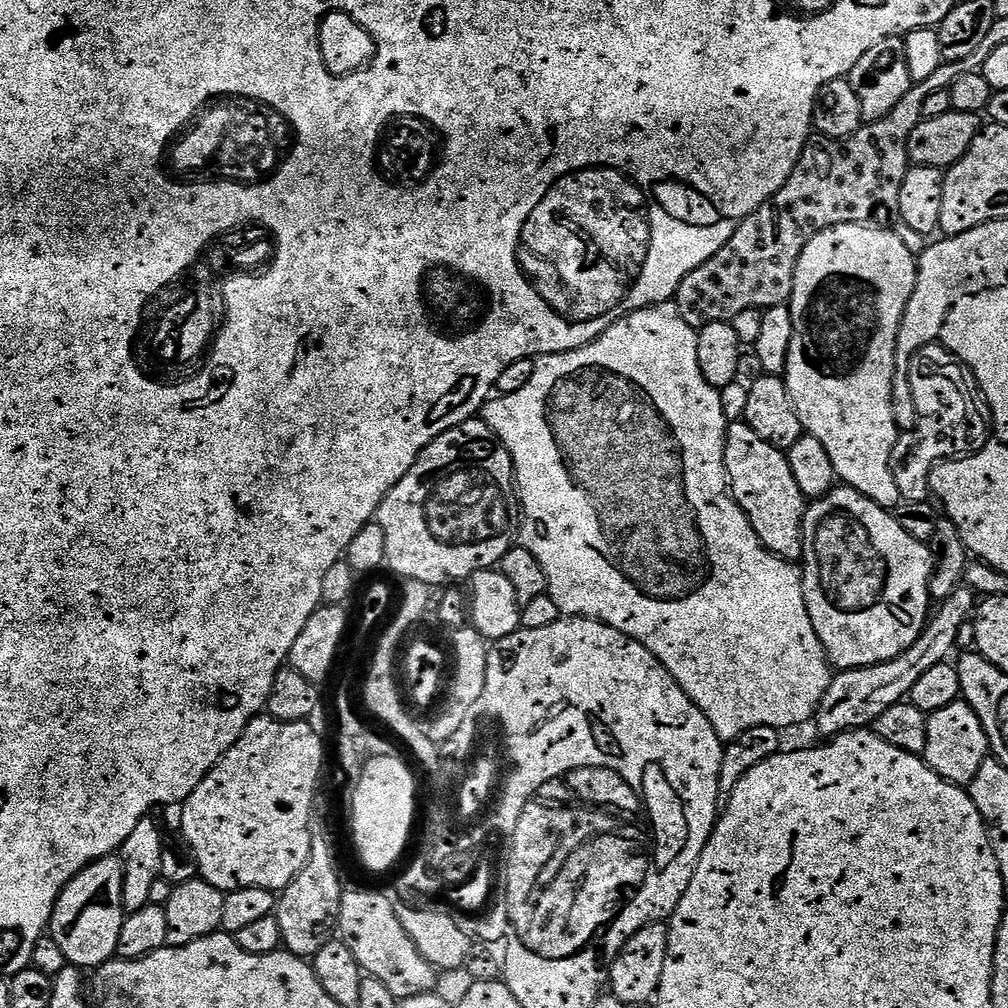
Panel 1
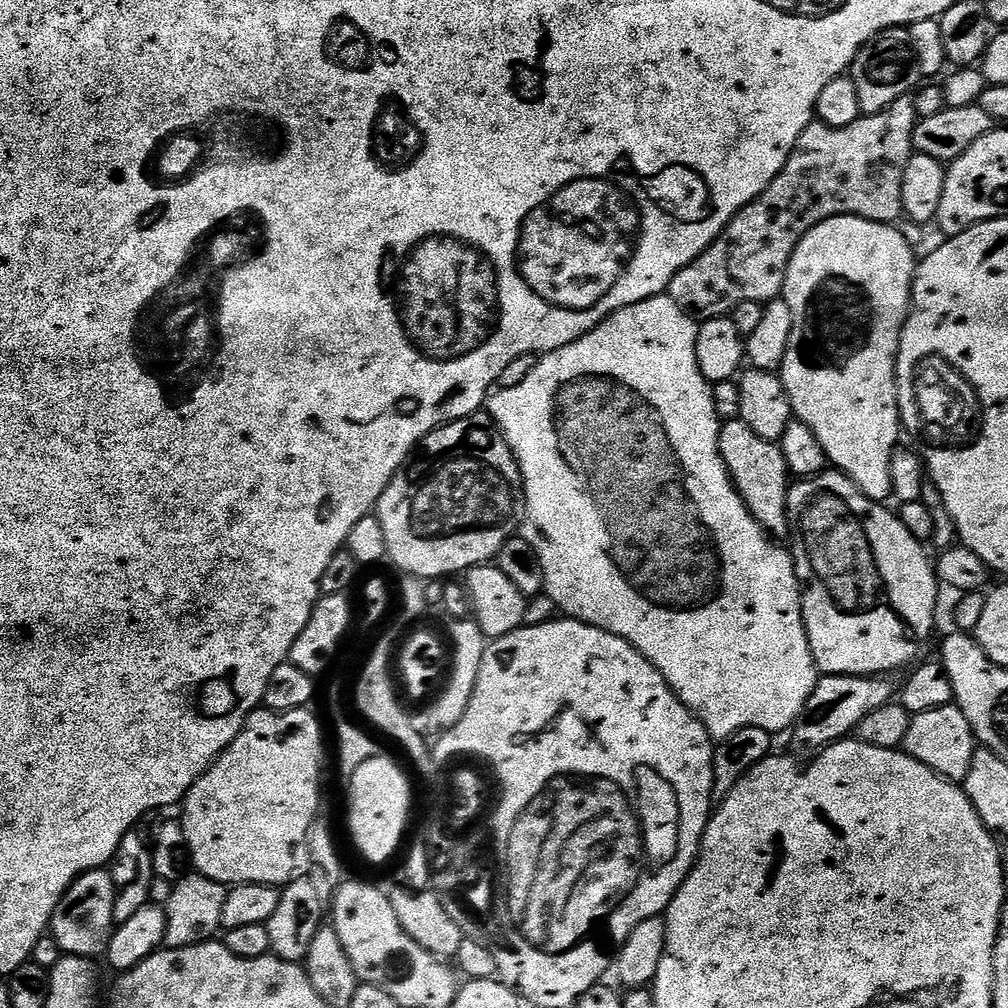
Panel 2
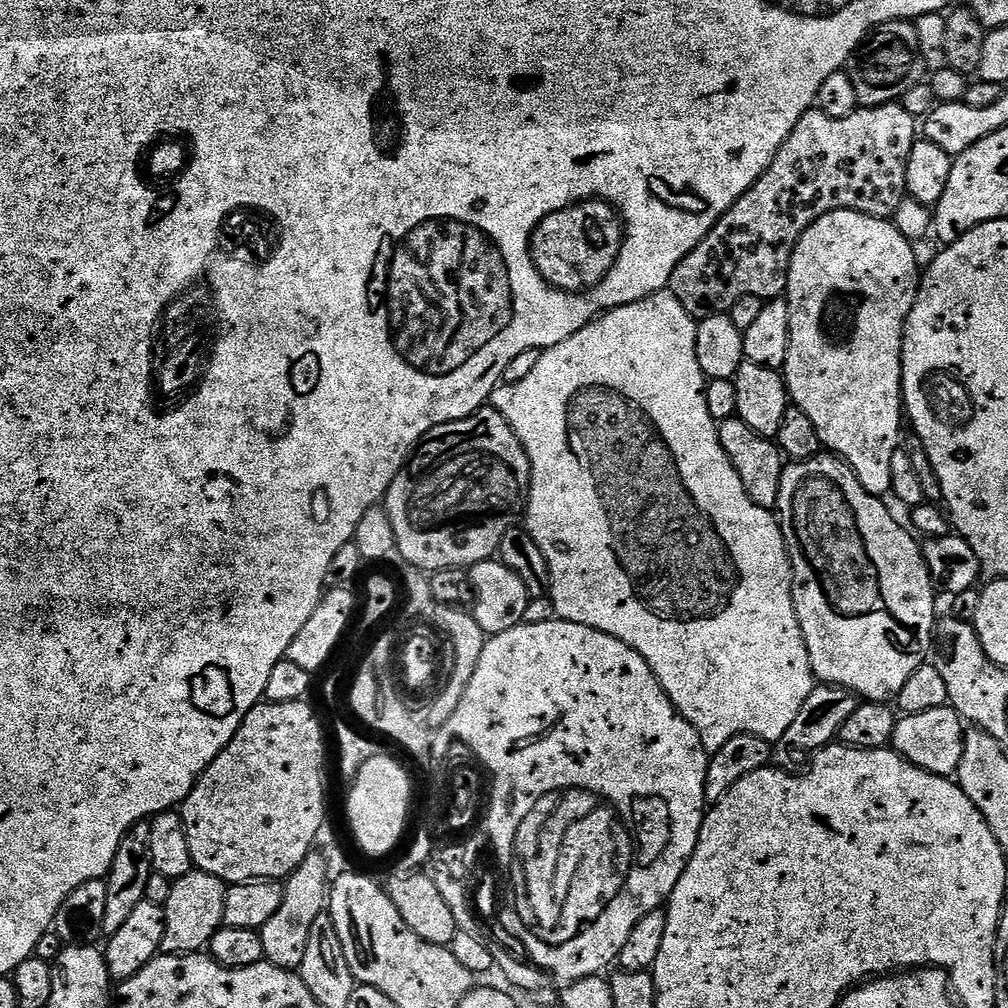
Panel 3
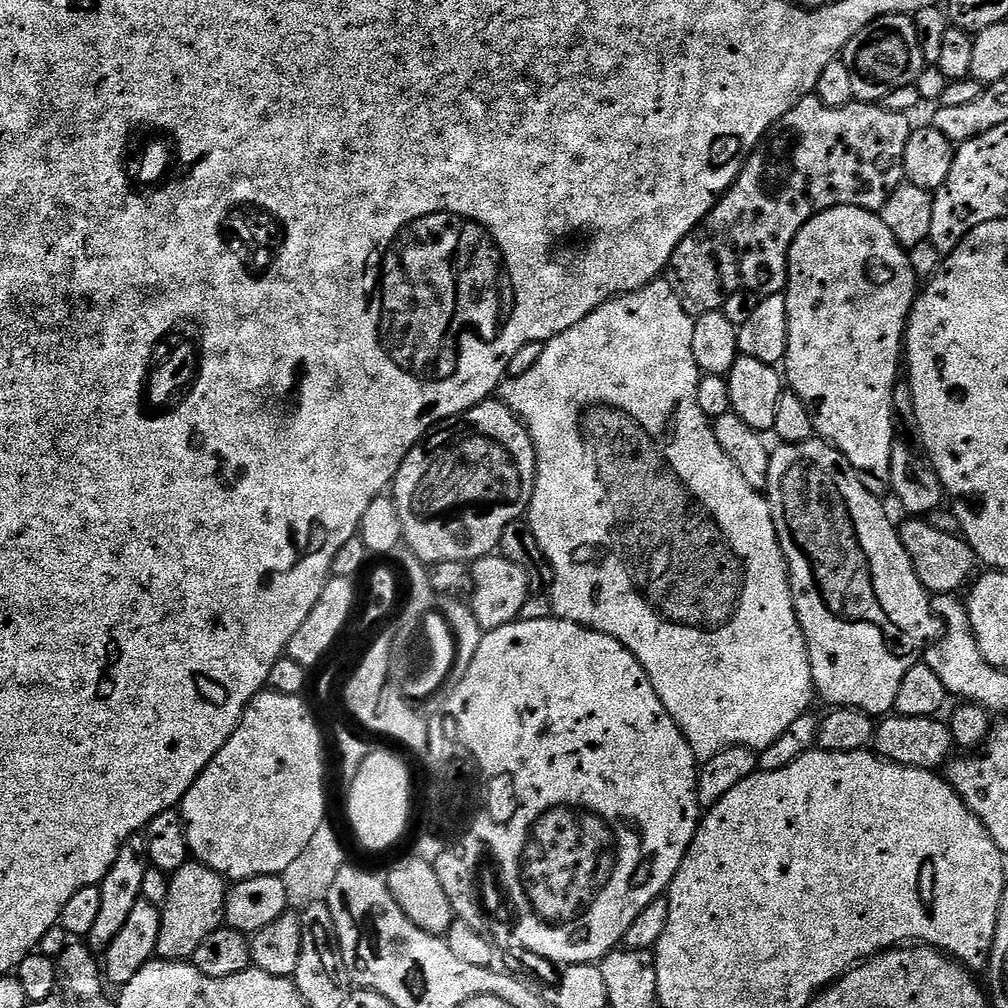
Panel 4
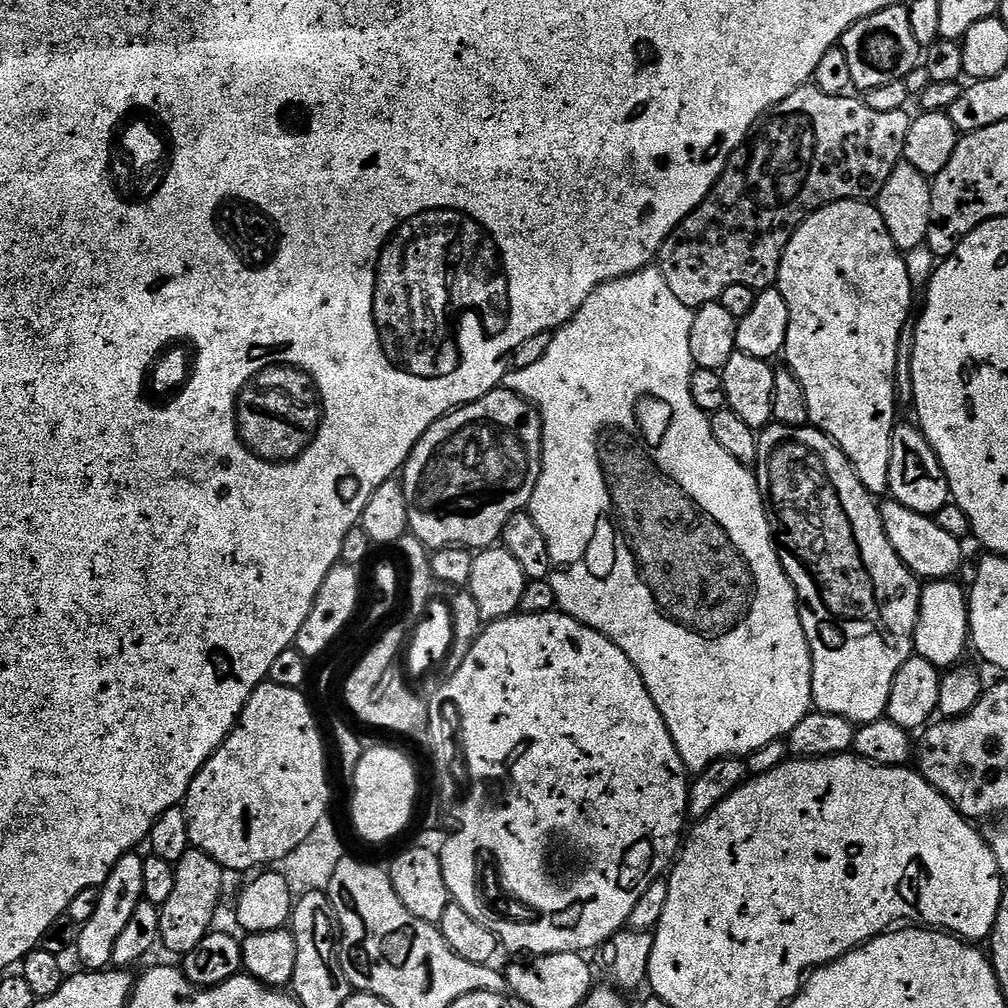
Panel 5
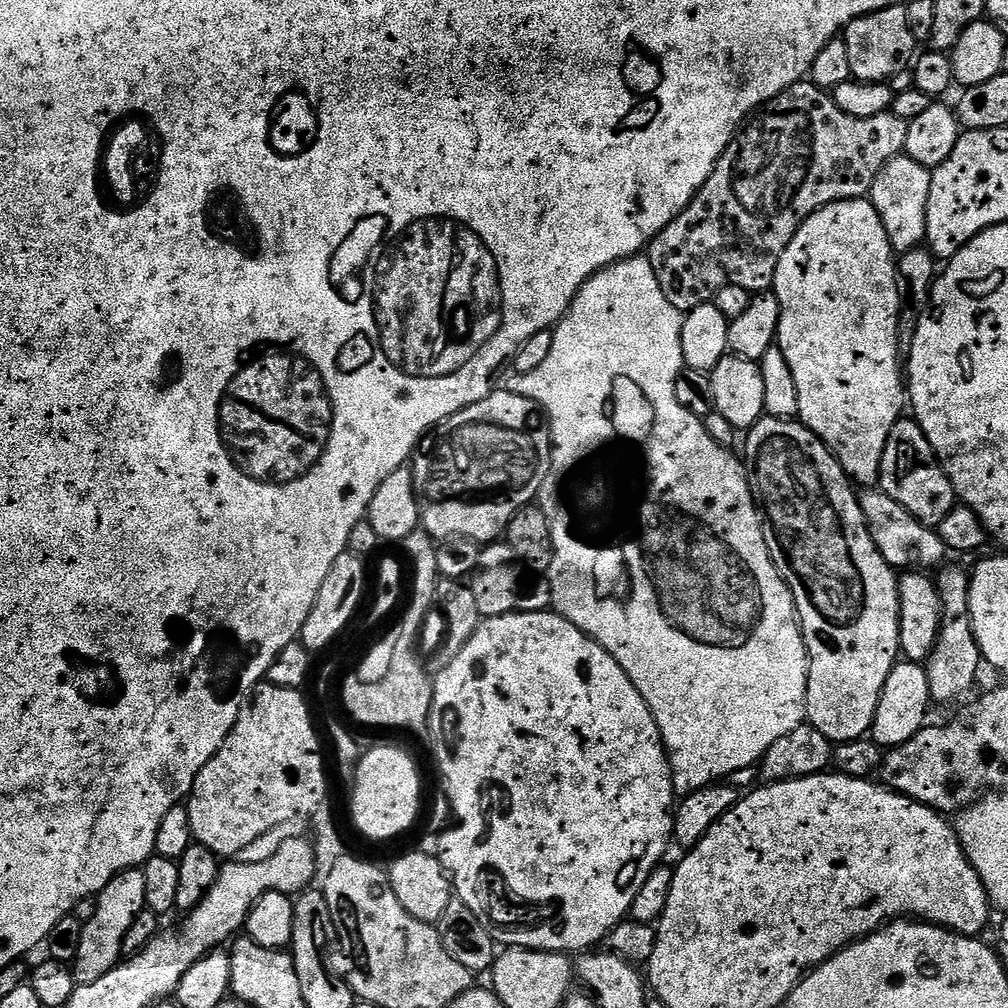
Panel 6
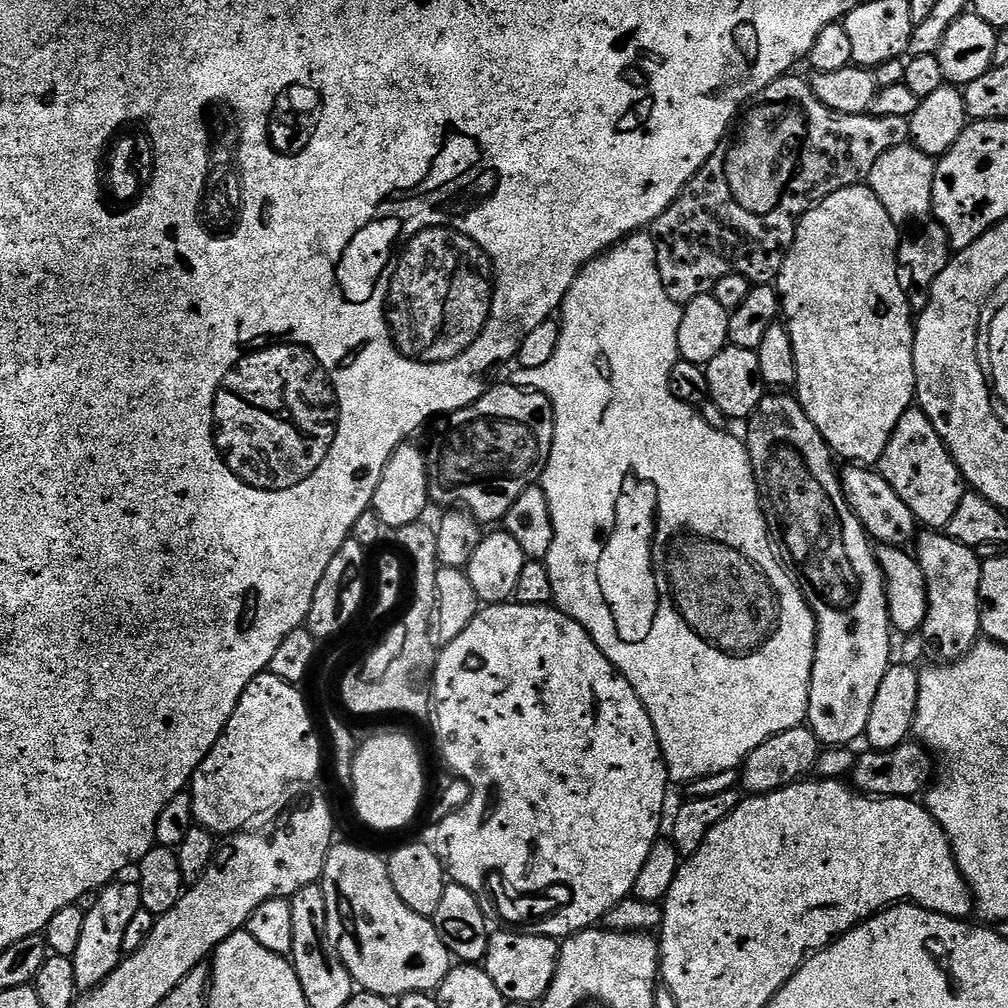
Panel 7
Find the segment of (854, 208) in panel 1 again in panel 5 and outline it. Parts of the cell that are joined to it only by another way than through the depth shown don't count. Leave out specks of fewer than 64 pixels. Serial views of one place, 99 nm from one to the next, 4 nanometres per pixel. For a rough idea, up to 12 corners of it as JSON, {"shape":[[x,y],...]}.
{"shape":[[794,90],[666,238],[693,310],[771,288],[819,208],[872,202],[904,108]]}

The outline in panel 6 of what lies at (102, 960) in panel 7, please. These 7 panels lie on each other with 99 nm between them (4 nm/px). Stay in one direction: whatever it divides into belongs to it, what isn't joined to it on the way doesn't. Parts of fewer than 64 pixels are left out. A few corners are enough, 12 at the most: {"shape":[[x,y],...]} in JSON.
{"shape":[[140,868],[119,872],[95,897],[70,961],[89,984],[125,951],[136,915],[145,911]]}

